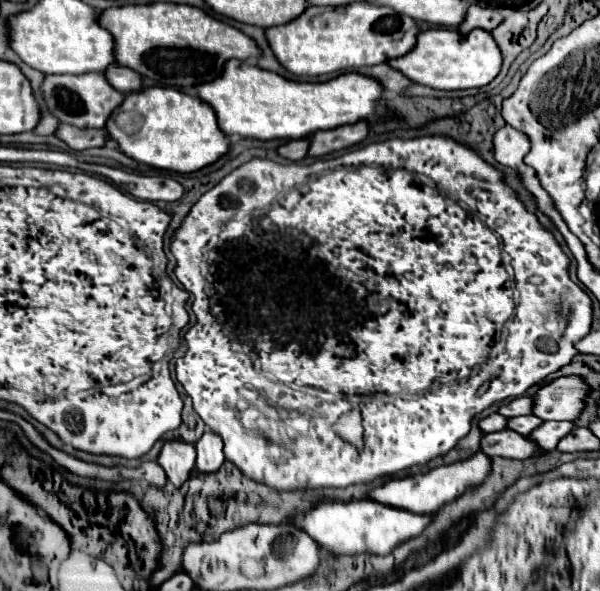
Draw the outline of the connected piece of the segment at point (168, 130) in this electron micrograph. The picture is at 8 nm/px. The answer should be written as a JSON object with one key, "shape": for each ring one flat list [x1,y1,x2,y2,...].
{"shape":[[153,86,129,92,121,106,117,106,109,116,105,132,117,142,117,150,127,158,181,174,201,170,229,150,229,140,219,130,213,108,199,98,187,96,173,88]]}

